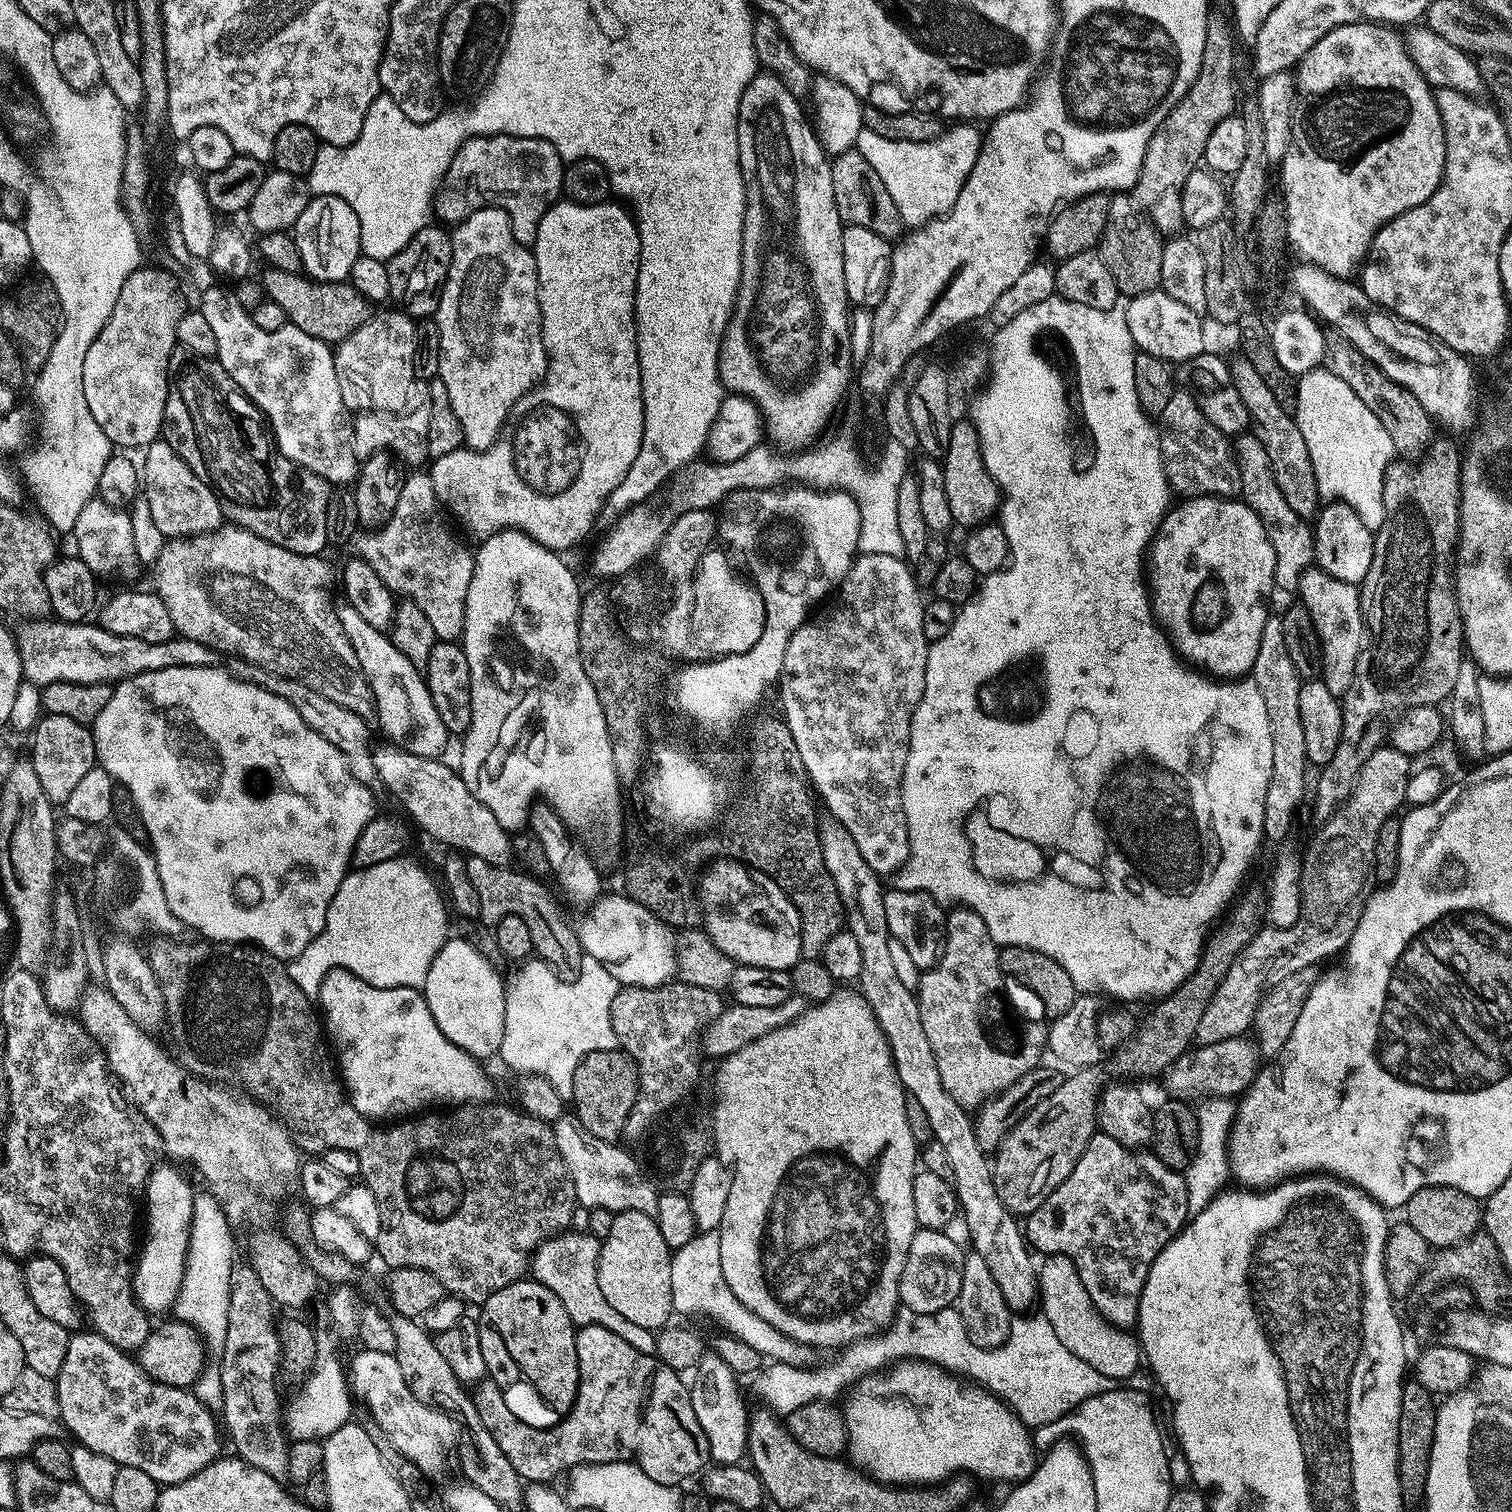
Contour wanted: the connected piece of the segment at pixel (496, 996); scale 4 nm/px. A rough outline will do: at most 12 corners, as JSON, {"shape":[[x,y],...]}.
{"shape":[[449,938],[422,989],[454,1046],[495,1057],[505,977]]}

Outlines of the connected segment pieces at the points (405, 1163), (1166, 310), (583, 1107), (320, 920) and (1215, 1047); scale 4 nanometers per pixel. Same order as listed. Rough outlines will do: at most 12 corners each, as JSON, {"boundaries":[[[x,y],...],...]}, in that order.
{"boundaries":[[[465,1104],[349,1153],[385,1269],[469,1305],[571,1229],[553,1125]],[[1163,290],[1131,297],[1133,345],[1165,362],[1206,350],[1201,313]],[[623,1050],[586,1054],[570,1104],[594,1138],[621,1139],[640,1092]],[[220,666],[91,725],[165,905],[285,962],[373,789]],[[1242,1035],[1200,1044],[1166,1072],[1169,1093],[1236,1098],[1262,1067]]]}

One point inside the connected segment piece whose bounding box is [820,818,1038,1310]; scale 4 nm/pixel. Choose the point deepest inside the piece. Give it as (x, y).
(995, 1236)

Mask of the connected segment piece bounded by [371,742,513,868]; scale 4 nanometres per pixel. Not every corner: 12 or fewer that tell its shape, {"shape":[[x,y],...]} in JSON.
{"shape":[[371,749],[417,829],[503,868],[513,837],[453,765]]}

